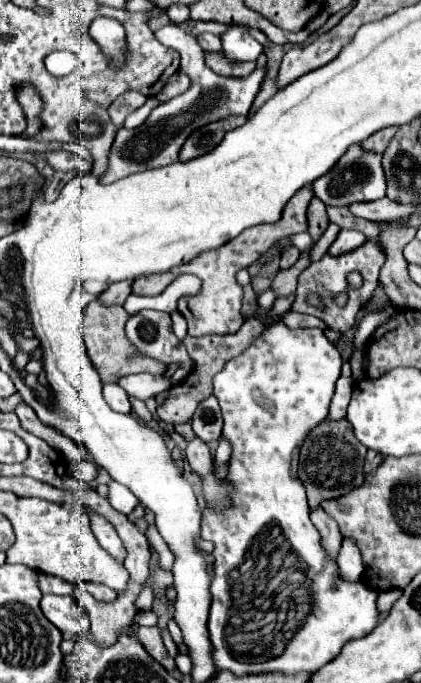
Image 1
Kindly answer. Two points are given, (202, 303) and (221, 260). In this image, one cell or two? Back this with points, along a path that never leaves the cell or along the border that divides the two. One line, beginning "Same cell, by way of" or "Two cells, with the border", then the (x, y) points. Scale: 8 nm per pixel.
Same cell, by way of (214, 286)

